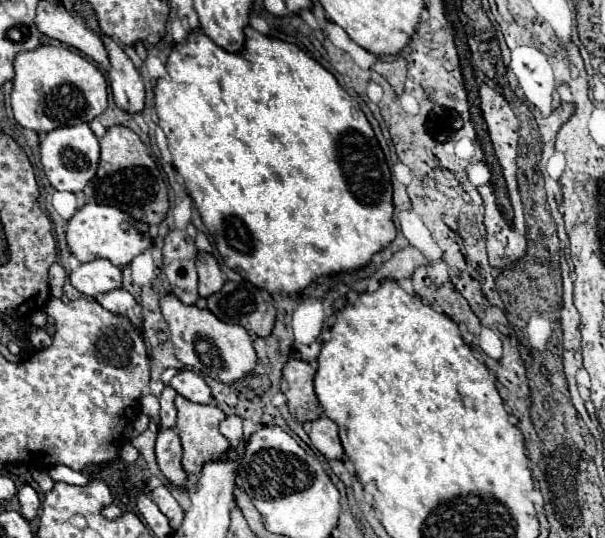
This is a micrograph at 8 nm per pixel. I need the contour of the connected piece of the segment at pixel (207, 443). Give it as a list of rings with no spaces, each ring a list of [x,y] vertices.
[[[182,395],[176,397],[176,409],[178,409],[176,431],[178,431],[178,437],[182,441],[182,449],[184,449],[182,467],[186,469],[186,473],[198,475],[202,471],[202,465],[206,465],[210,461],[220,461],[220,459],[224,459],[228,455],[230,443],[226,441],[226,437],[220,435],[219,431],[219,424],[226,418],[226,415],[218,407],[192,403]]]

